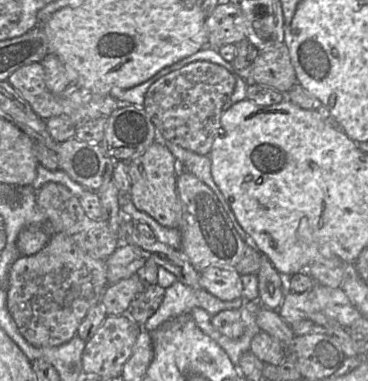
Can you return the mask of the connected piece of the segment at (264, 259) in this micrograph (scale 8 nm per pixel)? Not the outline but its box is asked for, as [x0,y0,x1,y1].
[256,255,284,311]

